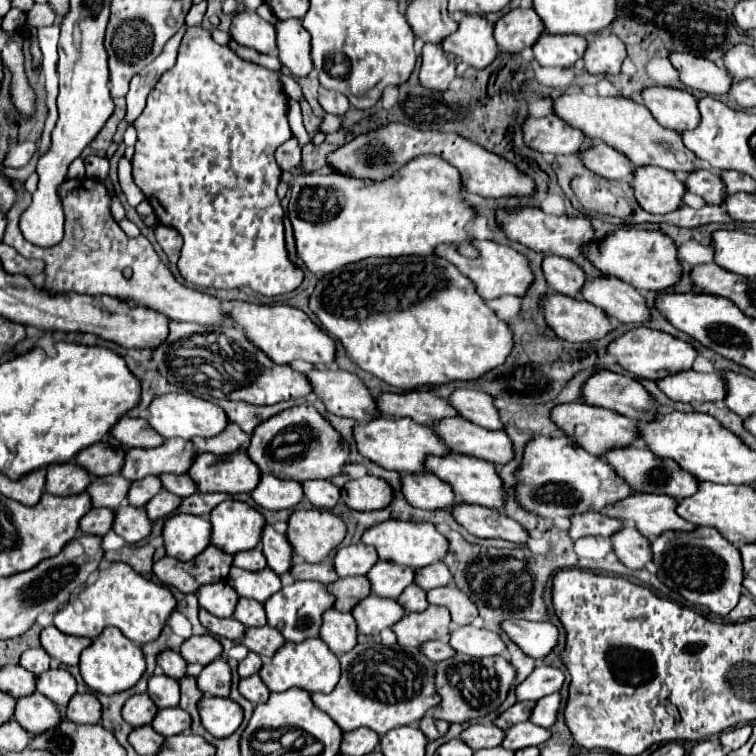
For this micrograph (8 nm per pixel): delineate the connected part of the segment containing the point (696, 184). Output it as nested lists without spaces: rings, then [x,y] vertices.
[[[696,170],[692,172],[692,176],[686,178],[686,184],[688,184],[688,192],[702,196],[708,204],[722,206],[728,196],[720,172],[716,170]]]

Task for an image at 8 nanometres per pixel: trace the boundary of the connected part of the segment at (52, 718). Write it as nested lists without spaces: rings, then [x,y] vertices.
[[[36,692],[36,696],[28,696],[28,700],[16,702],[14,718],[32,736],[44,734],[44,732],[60,726],[60,722],[62,722],[62,714],[60,714],[58,706],[38,692]]]

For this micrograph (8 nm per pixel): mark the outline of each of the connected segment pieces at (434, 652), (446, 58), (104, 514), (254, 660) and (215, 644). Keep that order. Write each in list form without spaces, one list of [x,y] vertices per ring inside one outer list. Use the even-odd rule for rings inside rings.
[[[430,640],[428,644],[422,644],[422,652],[434,662],[442,662],[456,656],[456,650],[446,640]]]
[[[426,44],[422,50],[420,84],[424,84],[424,88],[448,90],[454,76],[454,56],[436,44]]]
[[[92,508],[92,512],[88,512],[88,516],[84,516],[84,520],[80,520],[80,532],[96,534],[96,536],[108,534],[112,530],[114,514],[116,514],[116,510],[112,510],[112,508]]]
[[[252,652],[252,654],[248,654],[246,660],[242,660],[242,662],[238,664],[238,674],[240,674],[242,678],[248,678],[248,676],[252,676],[252,674],[258,674],[260,668],[262,668],[262,658]]]
[[[212,634],[192,636],[192,638],[188,638],[188,640],[182,644],[180,654],[184,656],[184,660],[186,660],[188,664],[208,666],[212,660],[220,658],[220,654],[222,654],[222,644],[220,644]]]

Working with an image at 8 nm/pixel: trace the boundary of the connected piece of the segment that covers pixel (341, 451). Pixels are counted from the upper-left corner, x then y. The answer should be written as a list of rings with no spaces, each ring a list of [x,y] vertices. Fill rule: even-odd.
[[[292,406],[276,416],[272,420],[266,420],[256,428],[250,440],[250,448],[246,450],[250,460],[258,464],[262,474],[274,474],[284,480],[330,480],[334,476],[340,476],[344,472],[344,466],[350,464],[350,444],[342,440],[342,436],[332,428],[332,424],[314,408],[314,406]]]

